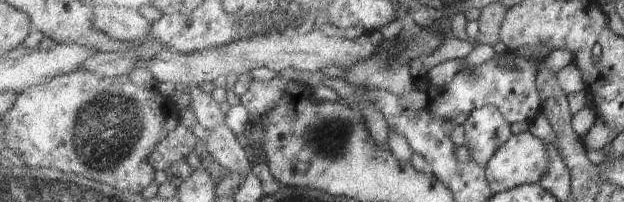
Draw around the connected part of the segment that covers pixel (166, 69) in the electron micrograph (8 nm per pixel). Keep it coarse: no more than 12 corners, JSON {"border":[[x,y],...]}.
{"border":[[310,26],[181,54],[142,67],[197,86],[255,67],[287,74],[371,58],[385,37],[353,40]]}

